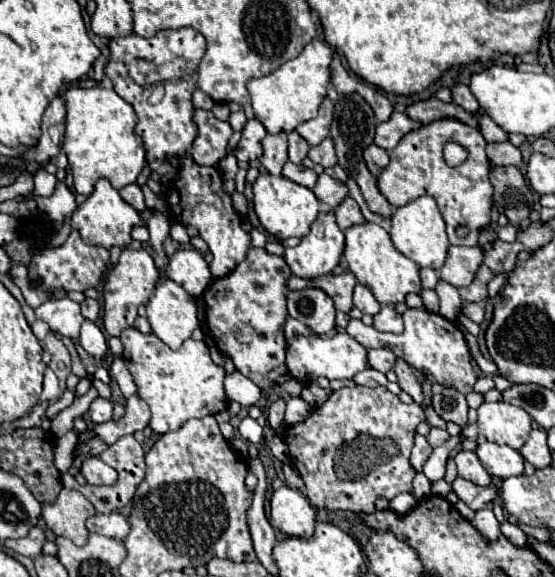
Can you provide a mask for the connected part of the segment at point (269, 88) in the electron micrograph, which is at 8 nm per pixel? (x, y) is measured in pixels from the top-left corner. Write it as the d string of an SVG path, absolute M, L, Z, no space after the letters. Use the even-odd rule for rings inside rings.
M312 40L310 44L304 46L304 50L294 60L282 64L276 72L248 82L254 114L270 134L276 134L280 130L292 132L300 122L316 116L320 102L326 98L328 92L332 58L334 52L324 40Z

